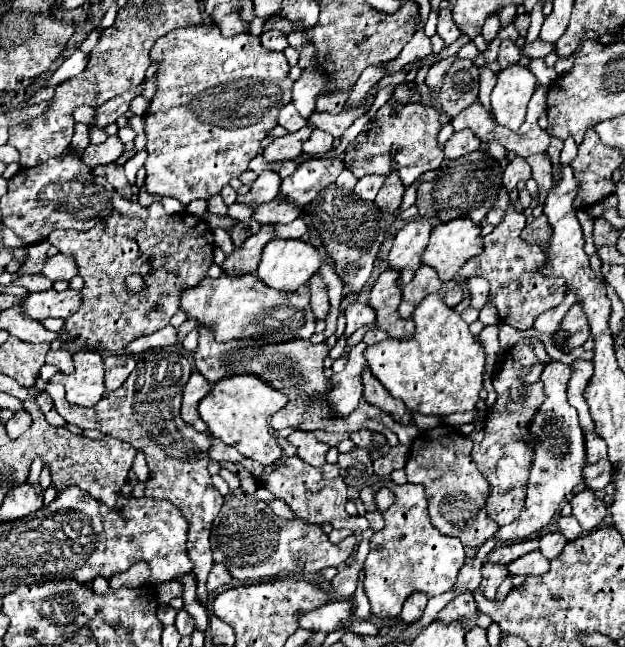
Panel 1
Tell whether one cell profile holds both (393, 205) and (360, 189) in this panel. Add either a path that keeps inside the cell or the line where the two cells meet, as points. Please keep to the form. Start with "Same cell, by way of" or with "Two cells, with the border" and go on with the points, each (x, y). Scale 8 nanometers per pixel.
Two cells, with the border (374, 201), (374, 199), (377, 197), (377, 194), (379, 193), (379, 190), (381, 190), (383, 184), (385, 183), (386, 175)

